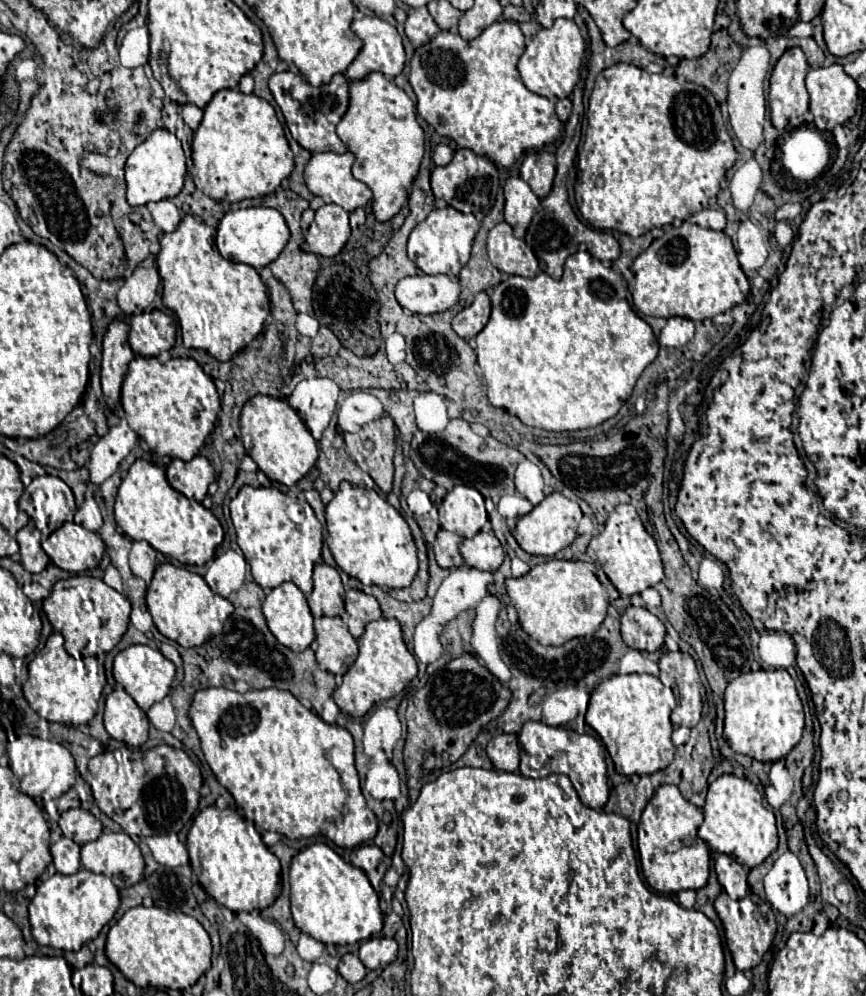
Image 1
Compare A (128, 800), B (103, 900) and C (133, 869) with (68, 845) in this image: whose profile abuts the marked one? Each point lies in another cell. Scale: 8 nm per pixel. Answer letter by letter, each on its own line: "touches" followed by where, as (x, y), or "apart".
A: apart
B: touches (69, 874)
C: touches (80, 857)

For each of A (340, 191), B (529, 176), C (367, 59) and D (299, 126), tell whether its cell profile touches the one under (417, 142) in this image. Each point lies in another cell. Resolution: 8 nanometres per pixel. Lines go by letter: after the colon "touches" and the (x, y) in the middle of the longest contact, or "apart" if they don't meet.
A: touches (356, 178)
B: apart
C: touches (370, 74)
D: touches (341, 119)

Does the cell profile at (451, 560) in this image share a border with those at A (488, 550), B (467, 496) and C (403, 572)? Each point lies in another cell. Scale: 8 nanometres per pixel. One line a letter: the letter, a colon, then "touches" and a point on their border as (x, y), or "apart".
A: touches (461, 553)
B: touches (452, 532)
C: apart

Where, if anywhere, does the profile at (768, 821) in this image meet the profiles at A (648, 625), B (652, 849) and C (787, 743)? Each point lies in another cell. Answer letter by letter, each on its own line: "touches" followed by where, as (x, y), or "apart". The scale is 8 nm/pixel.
A: apart
B: touches (699, 835)
C: apart

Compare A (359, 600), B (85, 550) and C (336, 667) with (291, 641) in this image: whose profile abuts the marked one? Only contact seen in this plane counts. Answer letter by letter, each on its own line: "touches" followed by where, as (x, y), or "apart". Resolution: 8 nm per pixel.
A: apart
B: apart
C: touches (314, 631)

